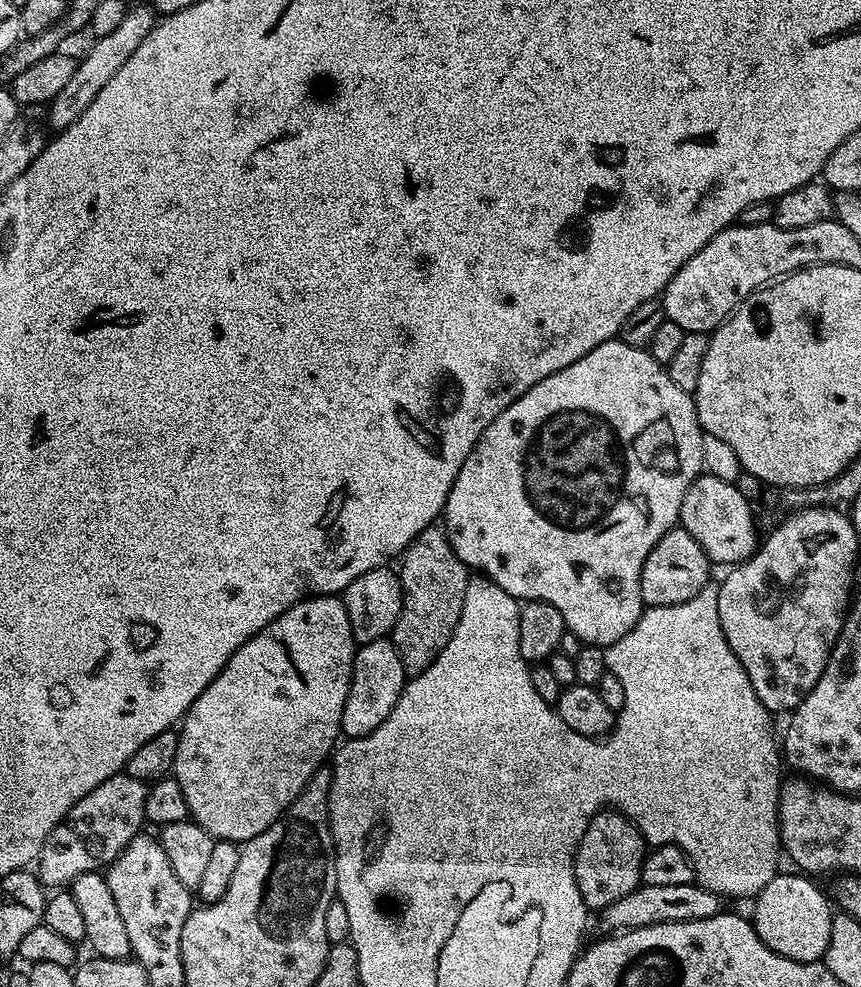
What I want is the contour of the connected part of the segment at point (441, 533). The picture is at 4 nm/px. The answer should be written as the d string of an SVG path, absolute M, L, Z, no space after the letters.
M439 523L426 526L426 530L416 536L404 549L399 564L402 610L390 639L398 650L398 658L402 658L405 673L413 677L426 670L426 666L442 654L446 642L450 642L450 634L454 634L454 626L458 626L458 618L462 618L470 569L453 550L448 529Z

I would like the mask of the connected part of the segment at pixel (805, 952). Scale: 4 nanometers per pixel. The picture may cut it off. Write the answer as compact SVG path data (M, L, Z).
M778 874L775 876L754 898L753 904L756 905L753 906L752 912L750 911L750 919L753 926L756 927L756 937L766 946L770 946L770 950L774 950L794 962L815 964L823 957L826 946L830 942L830 926L832 925L834 908L830 900L830 905L828 905L828 900L824 897L823 890L816 885L819 883L815 879L804 874L795 875Z

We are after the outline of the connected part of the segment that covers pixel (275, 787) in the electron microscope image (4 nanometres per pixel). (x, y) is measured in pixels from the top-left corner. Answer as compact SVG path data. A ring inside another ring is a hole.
M339 595L310 596L298 601L290 610L286 610L274 622L270 622L254 638L250 638L236 653L228 659L226 666L198 694L196 701L184 713L184 719L178 725L180 737L178 738L178 754L174 758L171 775L176 777L178 786L186 793L186 806L188 815L202 826L216 840L235 840L243 842L262 834L269 826L281 816L288 807L298 798L298 794L310 782L310 778L333 755L338 741L341 739L340 723L342 710L346 706L346 694L350 690L352 677L352 663L357 650L356 639L352 636L350 618L346 614L346 606Z

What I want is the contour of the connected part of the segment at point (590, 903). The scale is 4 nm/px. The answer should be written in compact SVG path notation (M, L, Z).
M601 810L592 817L586 826L582 838L572 858L572 878L574 892L588 908L603 910L610 902L626 898L633 890L640 887L640 875L644 869L646 841L636 825L620 812Z

